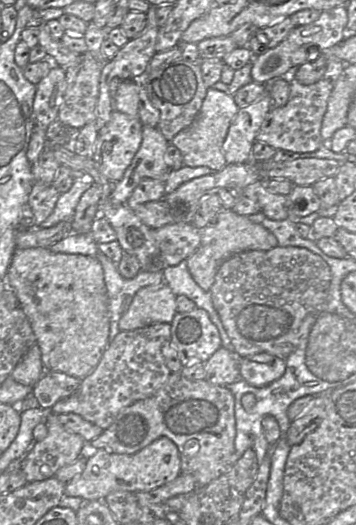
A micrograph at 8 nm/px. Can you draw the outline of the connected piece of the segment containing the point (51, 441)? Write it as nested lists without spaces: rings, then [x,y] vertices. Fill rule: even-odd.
[[[51,413],[45,421],[48,428],[47,436],[41,441],[34,442],[23,456],[21,472],[27,483],[51,478],[60,468],[74,463],[80,456],[90,452],[88,443],[80,435],[65,430],[57,420],[58,414]]]

